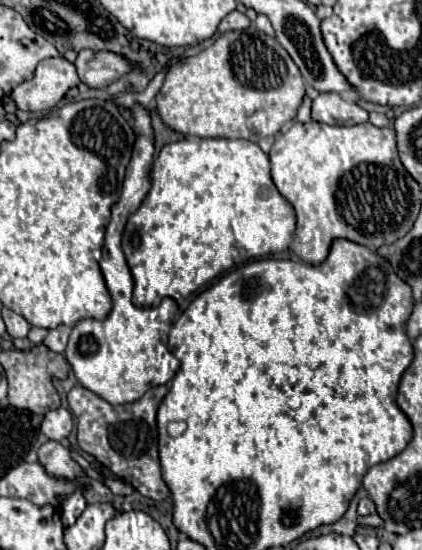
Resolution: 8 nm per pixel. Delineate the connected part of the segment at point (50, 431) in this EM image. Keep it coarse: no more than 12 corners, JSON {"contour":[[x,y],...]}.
{"contour":[[64,407],[44,415],[42,433],[52,441],[70,435],[74,423]]}

